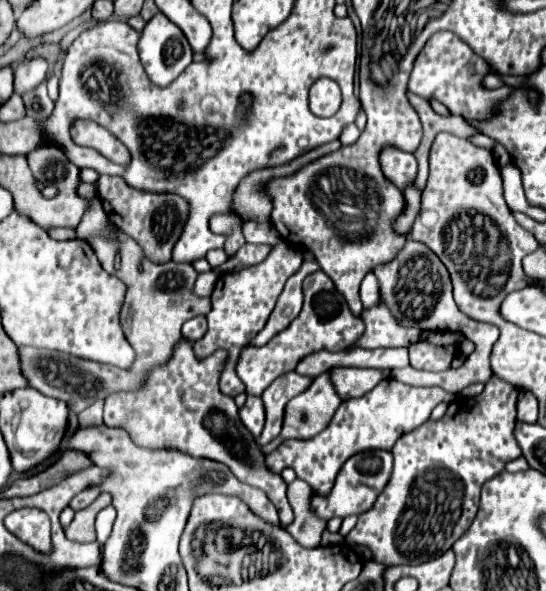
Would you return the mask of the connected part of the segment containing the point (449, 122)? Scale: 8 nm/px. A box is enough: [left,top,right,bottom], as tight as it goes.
[406,92,466,188]

